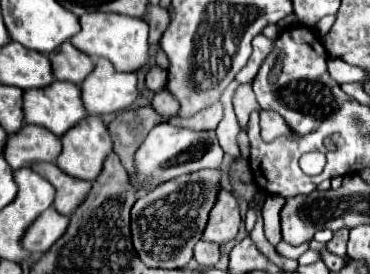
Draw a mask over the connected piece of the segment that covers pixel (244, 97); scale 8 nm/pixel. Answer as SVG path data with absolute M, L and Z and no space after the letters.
M242 84L236 88L234 92L234 98L232 98L232 104L234 104L234 112L236 112L236 118L240 122L240 128L246 126L248 122L248 116L254 108L258 108L256 100L254 100L254 92L252 92L252 86L250 84Z

